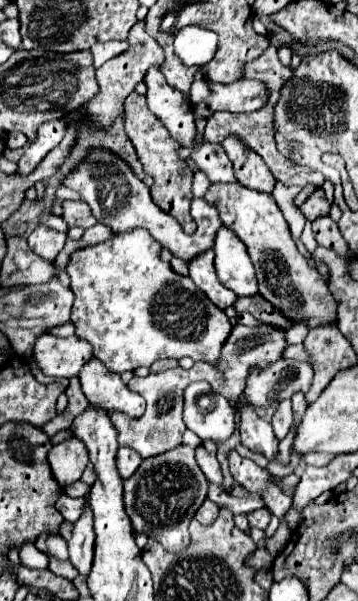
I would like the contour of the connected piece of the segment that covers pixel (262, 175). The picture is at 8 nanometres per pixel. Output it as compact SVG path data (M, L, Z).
M227 136L223 140L223 148L233 162L237 180L243 186L271 194L271 190L275 186L275 178L269 172L265 160L261 160L261 156L257 156L249 148L245 148L245 144L241 144L241 140L237 140L237 136Z

